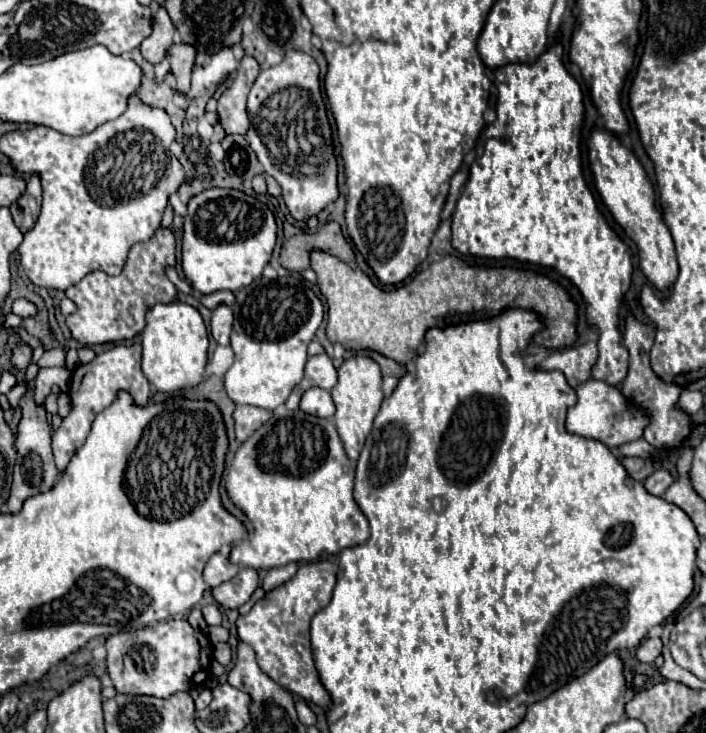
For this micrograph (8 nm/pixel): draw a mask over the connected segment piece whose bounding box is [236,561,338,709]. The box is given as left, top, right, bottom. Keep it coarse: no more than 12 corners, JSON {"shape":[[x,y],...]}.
{"shape":[[300,563],[236,619],[258,667],[324,709],[310,619],[338,565]]}

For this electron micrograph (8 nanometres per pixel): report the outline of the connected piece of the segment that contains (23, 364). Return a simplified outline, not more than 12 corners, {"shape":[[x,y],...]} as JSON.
{"shape":[[28,345],[16,347],[12,363],[16,371],[26,369],[32,359]]}

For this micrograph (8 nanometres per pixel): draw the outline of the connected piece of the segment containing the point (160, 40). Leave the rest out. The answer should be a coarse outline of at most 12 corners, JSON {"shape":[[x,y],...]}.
{"shape":[[164,9],[152,19],[152,33],[140,45],[152,65],[172,45],[172,21]]}

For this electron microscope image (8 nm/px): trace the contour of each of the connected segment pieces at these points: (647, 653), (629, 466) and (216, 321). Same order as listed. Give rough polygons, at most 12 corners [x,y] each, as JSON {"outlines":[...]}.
{"outlines":[[[646,637],[636,649],[642,663],[652,663],[662,651],[658,637]],[[622,457],[628,475],[642,483],[652,471],[650,459]],[[220,305],[212,313],[212,337],[230,343],[232,309]]]}

